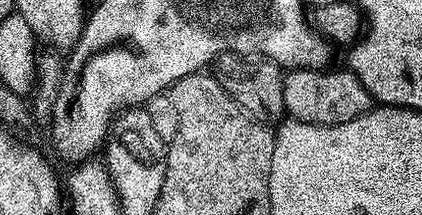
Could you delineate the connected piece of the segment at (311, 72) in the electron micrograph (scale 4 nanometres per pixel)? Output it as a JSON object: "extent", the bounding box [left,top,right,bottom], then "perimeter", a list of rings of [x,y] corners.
{"extent":[284,68,374,126],"perimeter":[[[294,68],[284,78],[284,110],[291,119],[318,126],[334,126],[354,122],[362,114],[371,112],[374,101],[370,90],[358,82],[353,72],[328,72],[319,68]]]}

